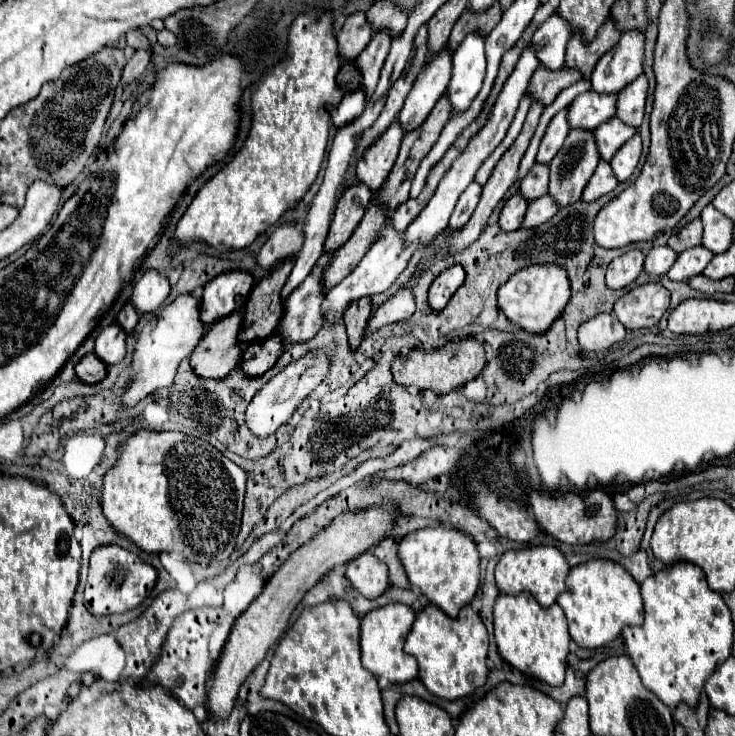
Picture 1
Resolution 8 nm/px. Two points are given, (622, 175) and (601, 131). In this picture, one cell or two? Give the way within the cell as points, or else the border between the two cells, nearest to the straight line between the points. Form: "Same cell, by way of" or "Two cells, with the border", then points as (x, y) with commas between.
Two cells, with the border (610, 162), (619, 148), (622, 148), (633, 136), (639, 135)

